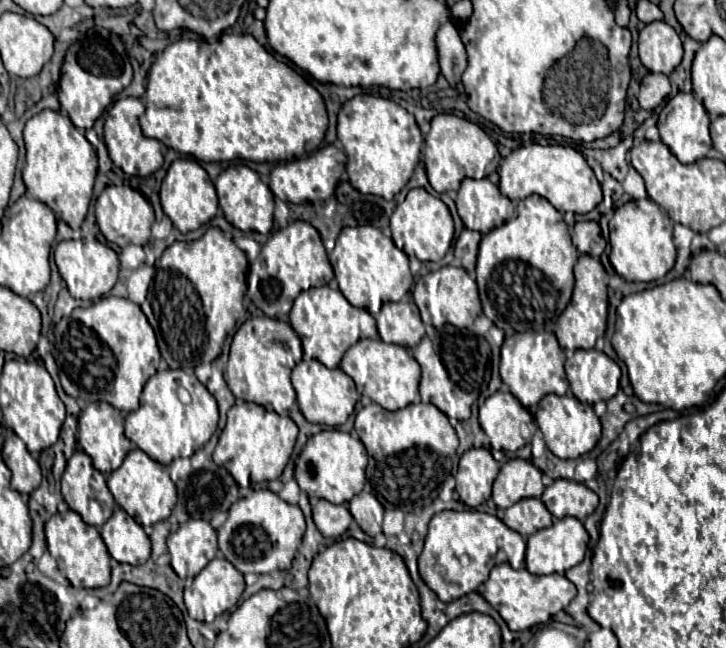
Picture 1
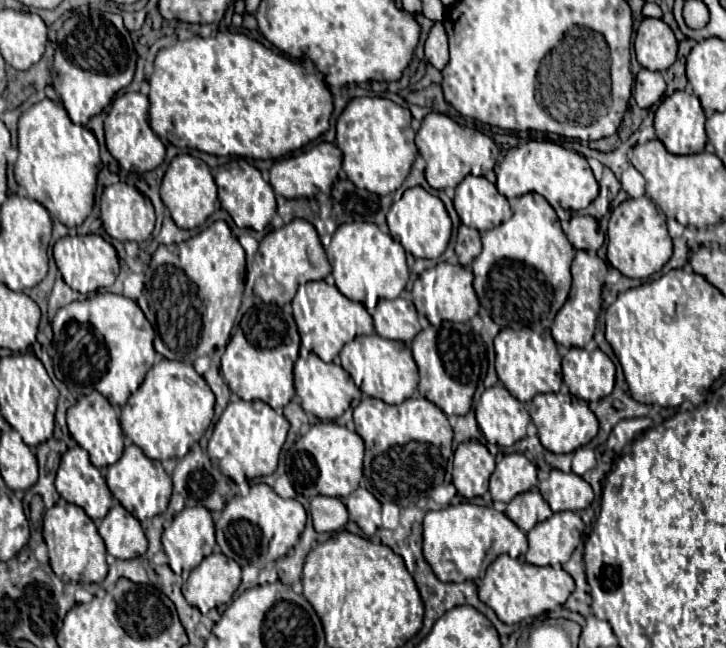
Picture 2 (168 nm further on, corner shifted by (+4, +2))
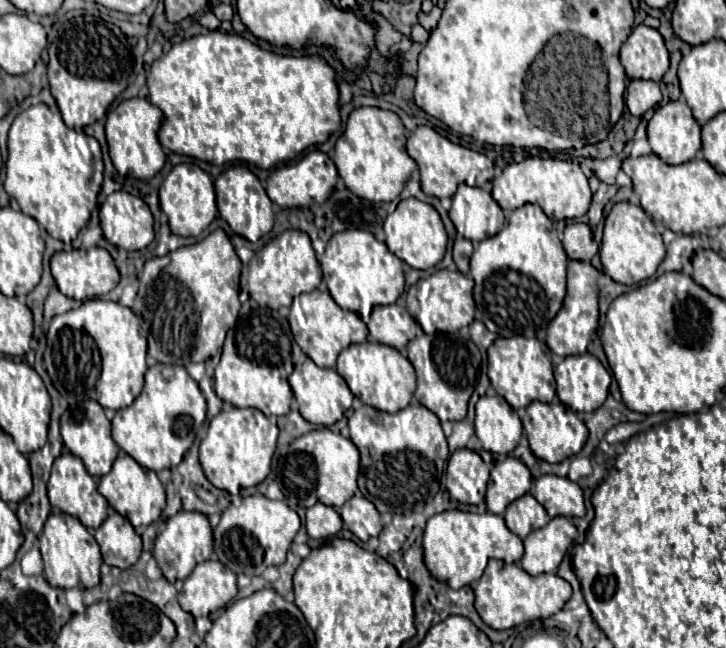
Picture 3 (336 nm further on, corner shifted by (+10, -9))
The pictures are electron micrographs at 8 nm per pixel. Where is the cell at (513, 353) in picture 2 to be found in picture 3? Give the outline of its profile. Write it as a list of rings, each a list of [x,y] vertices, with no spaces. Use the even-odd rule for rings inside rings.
[[[524,336],[496,338],[488,348],[488,378],[494,390],[500,396],[504,396],[514,410],[526,408],[532,400],[552,402],[556,394],[550,350],[544,342],[536,338],[524,338]]]

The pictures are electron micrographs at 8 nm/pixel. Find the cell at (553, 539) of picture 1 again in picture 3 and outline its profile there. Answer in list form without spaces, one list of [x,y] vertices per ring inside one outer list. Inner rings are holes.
[[[566,516],[552,518],[544,528],[538,528],[536,532],[530,532],[524,538],[524,556],[520,560],[522,568],[532,574],[544,574],[544,572],[556,572],[568,546],[576,538],[576,526]]]

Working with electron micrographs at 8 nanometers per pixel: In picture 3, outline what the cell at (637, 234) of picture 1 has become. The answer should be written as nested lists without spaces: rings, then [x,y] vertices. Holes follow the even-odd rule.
[[[618,202],[606,216],[604,224],[604,238],[600,246],[600,258],[604,266],[604,274],[608,274],[612,280],[620,284],[640,284],[642,280],[648,280],[654,276],[656,268],[666,256],[666,246],[662,242],[662,234],[656,230],[654,222],[648,218],[648,214],[630,202]]]

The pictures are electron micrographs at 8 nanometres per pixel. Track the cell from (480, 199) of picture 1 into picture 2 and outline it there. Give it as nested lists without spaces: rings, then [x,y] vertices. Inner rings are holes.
[[[466,175],[456,187],[454,209],[464,225],[488,231],[512,217],[510,205],[486,177]]]

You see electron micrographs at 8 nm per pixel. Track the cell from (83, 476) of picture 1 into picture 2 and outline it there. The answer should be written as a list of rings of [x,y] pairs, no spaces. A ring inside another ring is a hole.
[[[78,445],[62,455],[56,473],[56,489],[62,499],[82,507],[94,521],[106,517],[112,507],[112,495],[104,477]]]

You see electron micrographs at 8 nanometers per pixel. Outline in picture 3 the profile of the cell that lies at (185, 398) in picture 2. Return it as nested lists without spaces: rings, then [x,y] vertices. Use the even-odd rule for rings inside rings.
[[[154,364],[146,372],[146,384],[140,396],[124,410],[118,410],[112,418],[112,438],[140,466],[160,472],[184,456],[204,418],[206,400],[186,368],[174,364]]]

